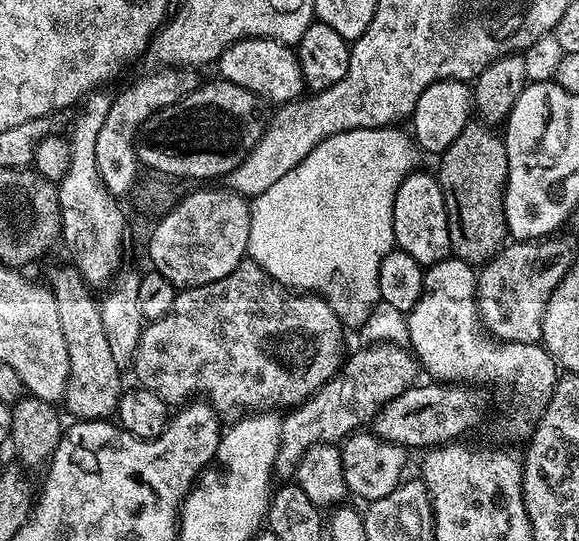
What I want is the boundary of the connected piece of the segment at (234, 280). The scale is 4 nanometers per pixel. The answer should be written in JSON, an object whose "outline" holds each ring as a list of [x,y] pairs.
{"outline":[[[241,265],[229,273],[229,277],[221,277],[221,281],[180,290],[169,313],[160,319],[150,320],[143,328],[133,360],[133,372],[139,378],[136,379],[138,386],[157,393],[169,405],[182,404],[188,397],[198,396],[195,394],[200,391],[203,394],[200,396],[206,397],[220,416],[228,415],[228,420],[234,421],[244,413],[271,405],[267,403],[291,407],[309,398],[322,383],[328,382],[320,389],[319,395],[301,404],[296,411],[282,416],[275,469],[280,476],[294,476],[296,465],[314,443],[338,444],[347,436],[366,428],[363,426],[366,423],[368,426],[386,403],[416,386],[421,376],[421,364],[406,346],[375,345],[349,356],[343,372],[336,379],[331,379],[339,367],[341,319],[323,299],[326,298],[313,293],[292,293],[267,278],[262,269],[254,265]]]}

